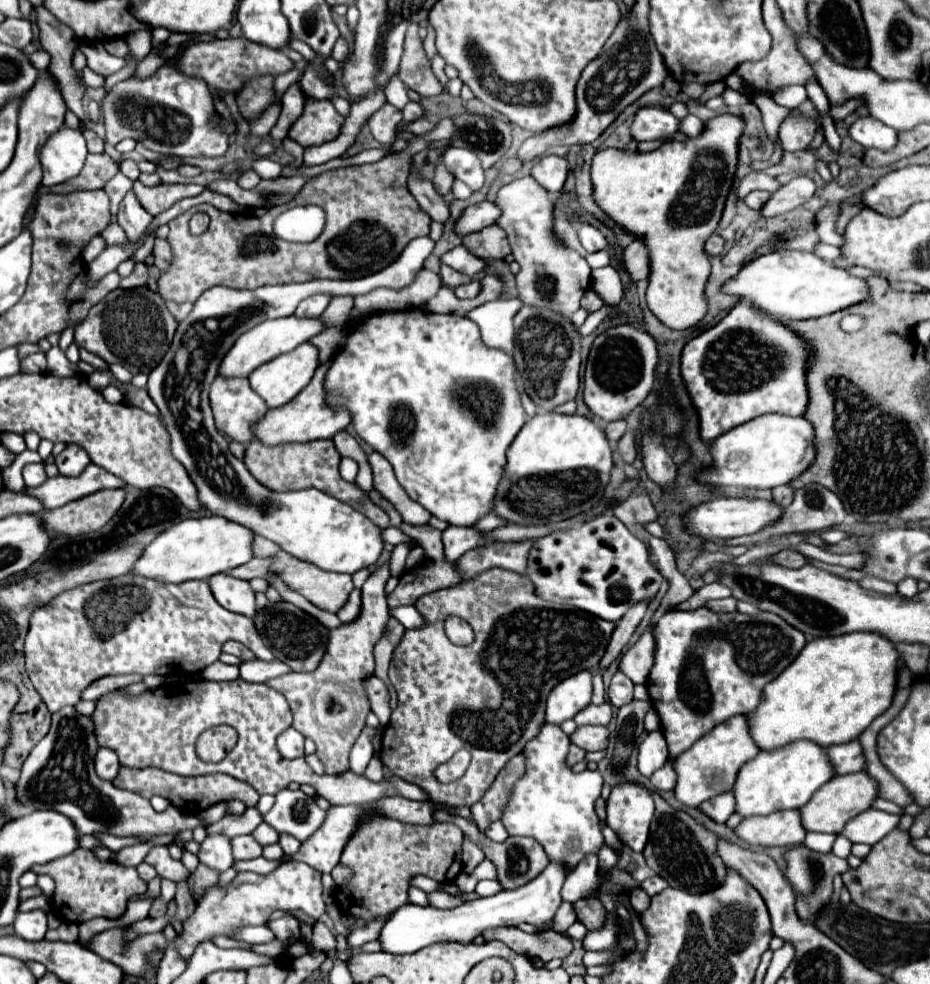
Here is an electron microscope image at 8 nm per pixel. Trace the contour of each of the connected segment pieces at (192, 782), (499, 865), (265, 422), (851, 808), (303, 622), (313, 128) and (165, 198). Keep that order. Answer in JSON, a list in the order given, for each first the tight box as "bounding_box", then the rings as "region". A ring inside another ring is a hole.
[{"bounding_box":[113,766,259,812],"region":[[[121,766],[117,778],[113,780],[113,784],[117,788],[123,790],[131,790],[143,798],[151,798],[151,796],[163,796],[167,798],[173,806],[177,806],[179,810],[185,812],[203,812],[205,808],[223,802],[223,800],[241,800],[245,806],[255,806],[259,800],[259,794],[245,782],[229,776],[229,774],[211,774],[211,776],[195,776],[195,778],[183,778],[177,774],[169,774],[165,770],[159,768],[127,768]]]},{"bounding_box":[453,818,549,890],"region":[[[453,818],[453,822],[461,828],[461,832],[469,840],[473,840],[485,852],[485,858],[495,864],[495,868],[497,868],[497,880],[503,886],[503,890],[515,890],[519,886],[525,886],[527,882],[531,882],[533,878],[537,878],[537,874],[541,874],[541,870],[545,870],[545,866],[549,864],[549,860],[545,856],[545,850],[533,838],[509,836],[505,842],[493,842],[485,834],[481,834],[473,822],[469,822],[465,818]]]},{"bounding_box":[253,364,351,446],"region":[[[321,364],[315,370],[313,380],[307,384],[307,388],[297,394],[291,402],[287,402],[281,408],[271,408],[265,418],[257,420],[253,426],[253,438],[263,442],[265,446],[281,446],[289,442],[311,442],[321,438],[333,438],[337,432],[341,432],[349,422],[351,414],[345,408],[329,408],[325,404],[325,392],[323,392],[323,380],[329,364]]]},{"bounding_box":[801,772,877,834],"region":[[[857,772],[849,776],[833,776],[829,782],[825,782],[813,798],[801,808],[801,822],[807,832],[827,832],[827,834],[839,834],[843,826],[861,814],[863,810],[871,808],[871,802],[877,798],[877,782],[867,772]]]},{"bounding_box":[253,602,329,672],"region":[[[289,602],[267,604],[263,610],[257,610],[253,622],[273,656],[291,666],[295,672],[315,670],[321,662],[321,656],[325,656],[325,648],[329,644],[329,628],[325,628],[319,620],[315,620],[313,616],[305,614],[301,608]]]},{"bounding_box":[289,98,345,148],"region":[[[305,98],[305,108],[299,120],[291,126],[289,138],[299,142],[303,148],[323,144],[339,136],[345,118],[337,114],[331,100]]]},{"bounding_box":[133,180,205,216],"region":[[[137,180],[133,184],[133,190],[135,190],[141,206],[145,206],[145,210],[149,210],[149,214],[157,216],[159,212],[163,212],[169,206],[173,206],[177,200],[201,194],[205,190],[205,186],[199,186],[199,184],[157,184],[157,186],[143,186]]]}]

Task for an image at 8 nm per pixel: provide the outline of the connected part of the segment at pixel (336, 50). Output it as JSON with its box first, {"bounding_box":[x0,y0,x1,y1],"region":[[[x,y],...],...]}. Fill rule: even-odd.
{"bounding_box":[331,38,349,62],"region":[[[339,38],[339,40],[335,42],[335,46],[333,46],[331,58],[337,60],[337,62],[343,62],[343,60],[347,58],[347,54],[349,54],[349,42],[343,40],[343,38]]]}

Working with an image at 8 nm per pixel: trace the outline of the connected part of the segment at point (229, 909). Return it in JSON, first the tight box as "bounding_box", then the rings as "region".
{"bounding_box":[173,862,323,962],"region":[[[283,862],[283,866],[265,876],[253,872],[239,872],[225,888],[215,884],[201,894],[201,898],[195,902],[193,914],[183,922],[183,930],[175,936],[173,944],[183,960],[189,962],[201,942],[215,936],[233,938],[245,926],[267,924],[269,916],[275,910],[301,910],[309,918],[319,920],[319,916],[323,916],[321,874],[317,874],[317,870],[303,862]]]}

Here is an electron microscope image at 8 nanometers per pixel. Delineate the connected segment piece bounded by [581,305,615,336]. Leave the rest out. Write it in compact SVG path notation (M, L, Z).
M601 306L597 312L591 312L589 314L589 318L583 322L583 326L581 326L581 334L583 336L587 336L587 334L591 334L611 312L615 310L615 307L610 307L610 306Z

